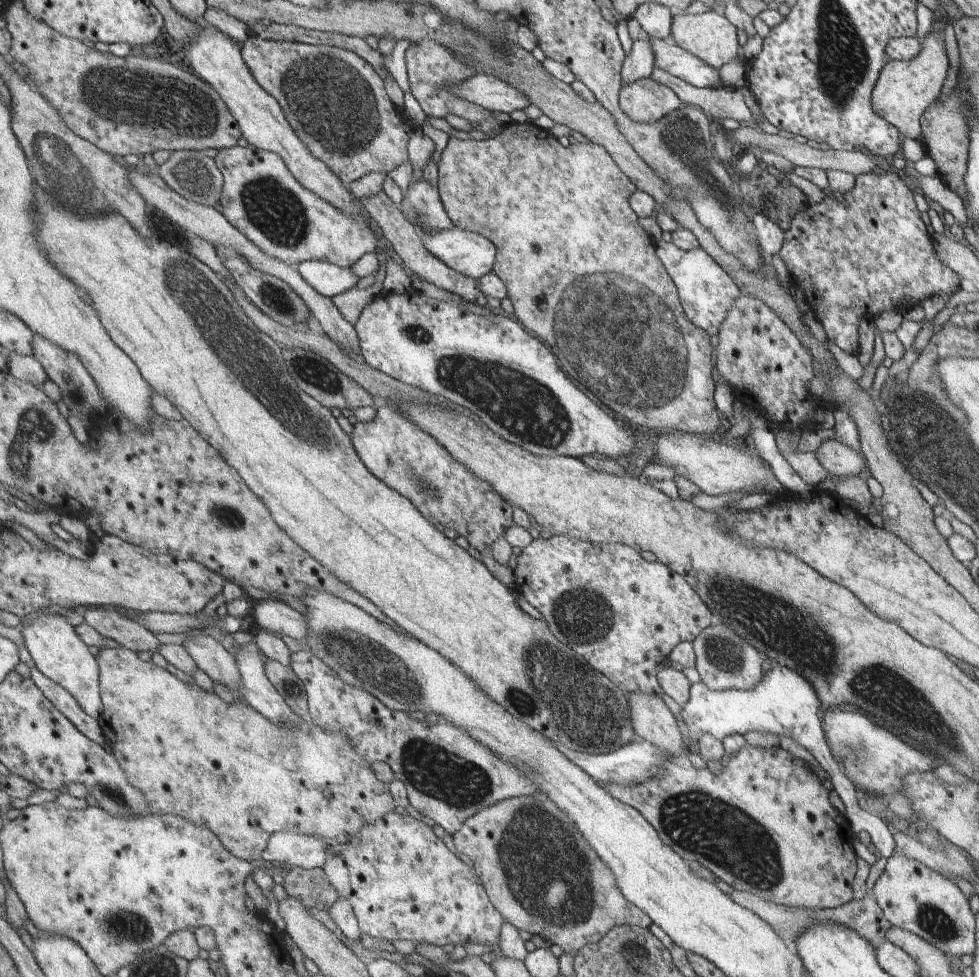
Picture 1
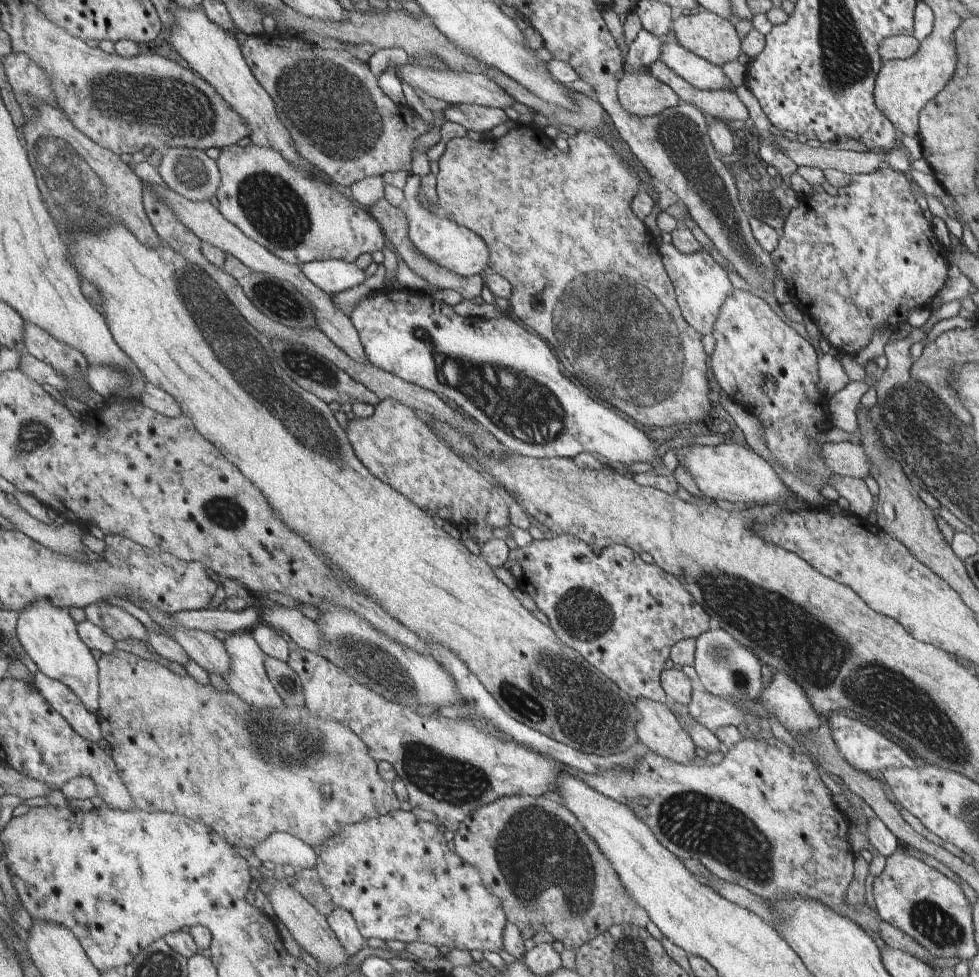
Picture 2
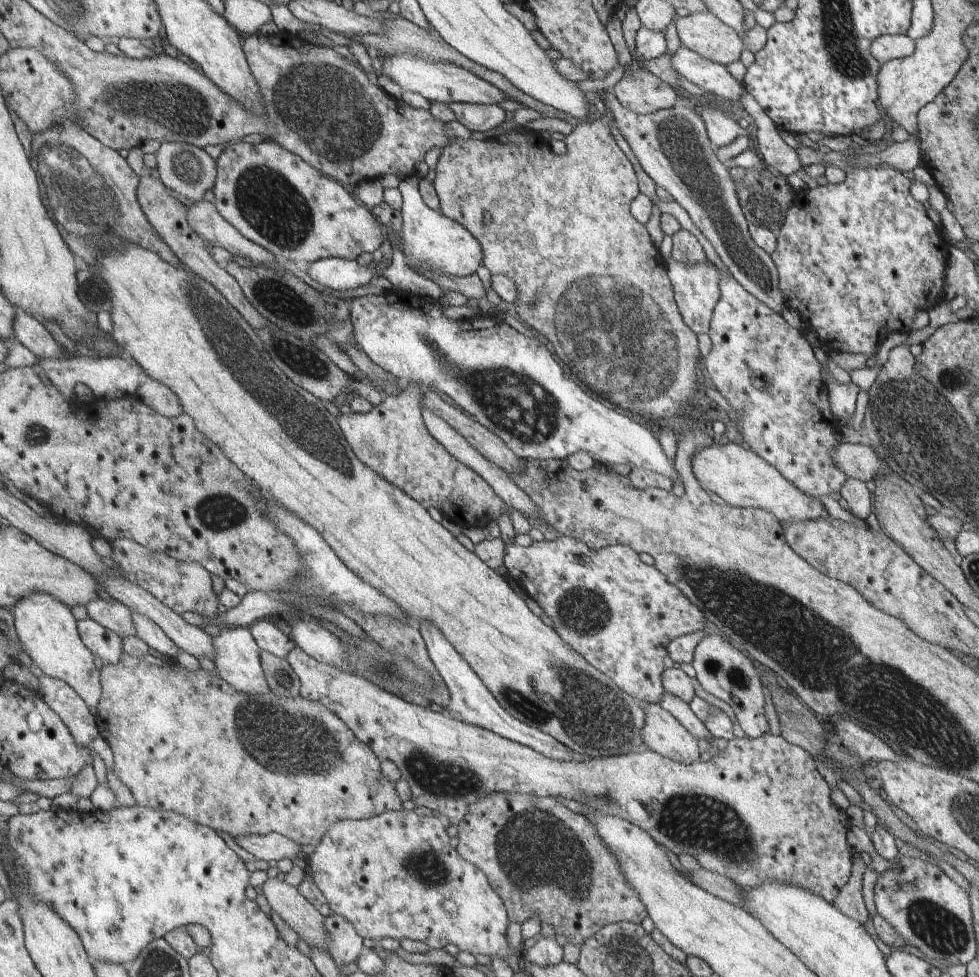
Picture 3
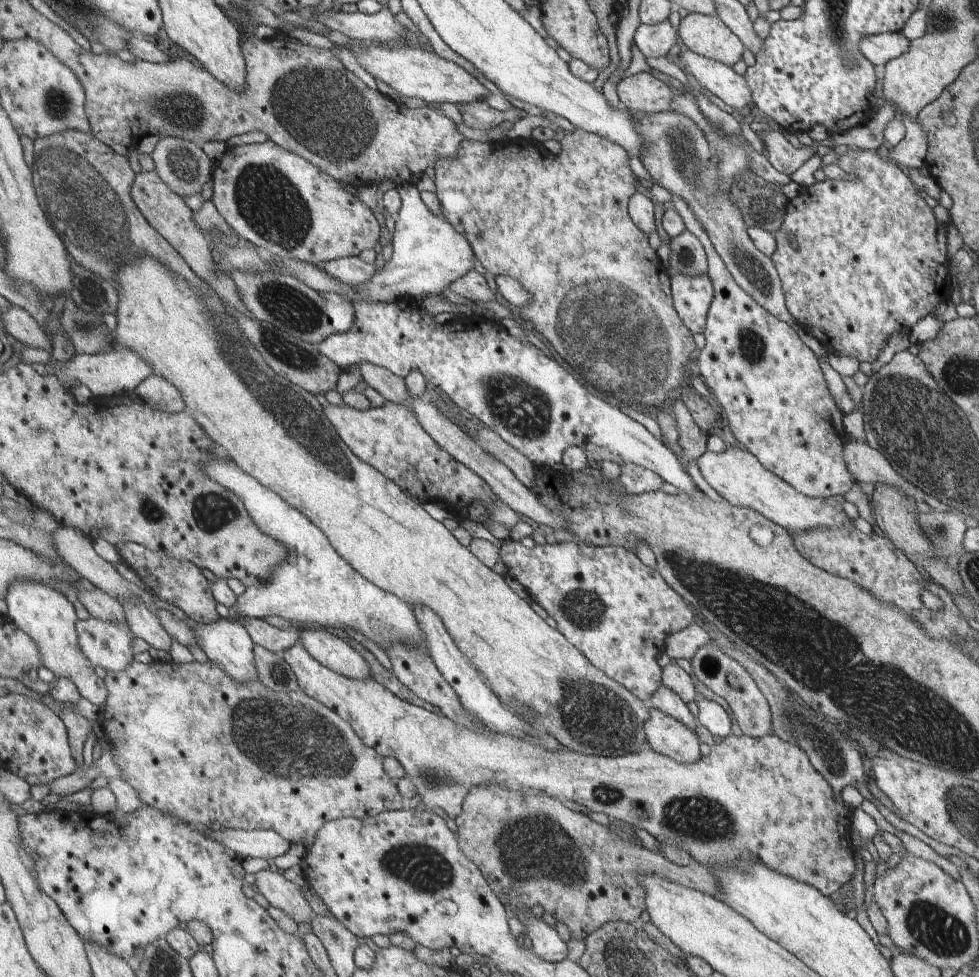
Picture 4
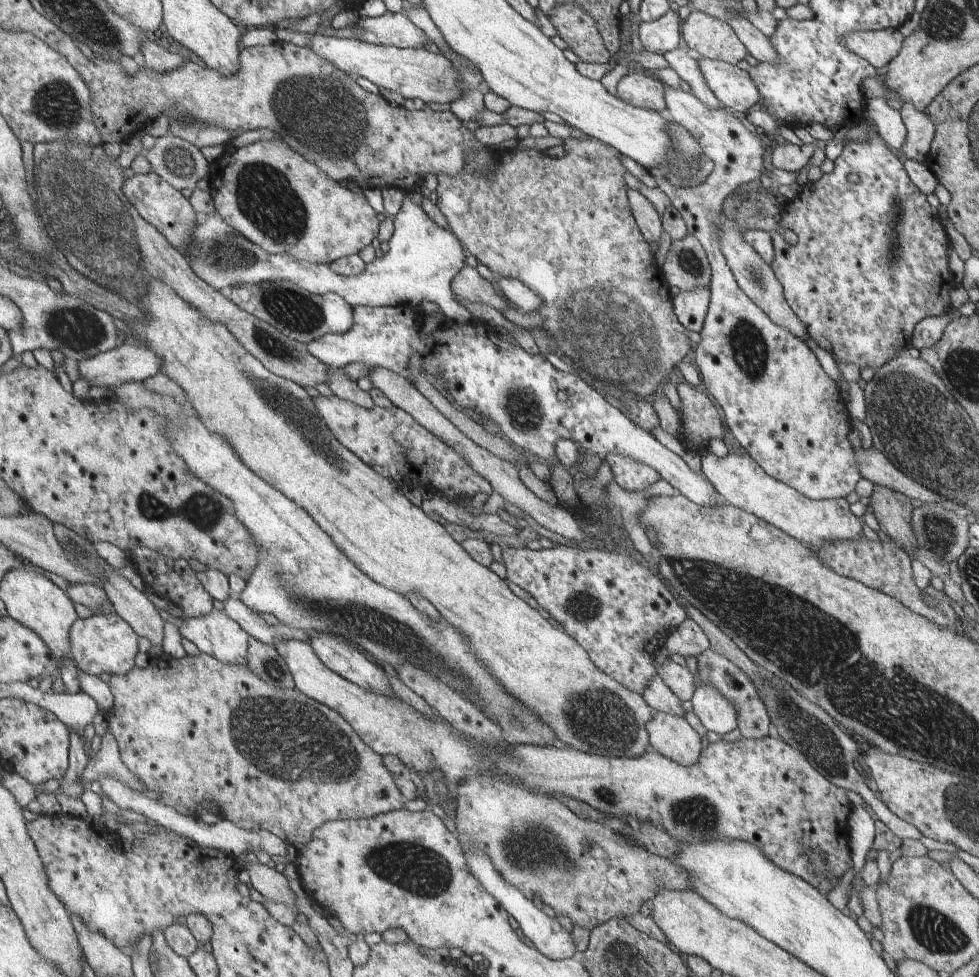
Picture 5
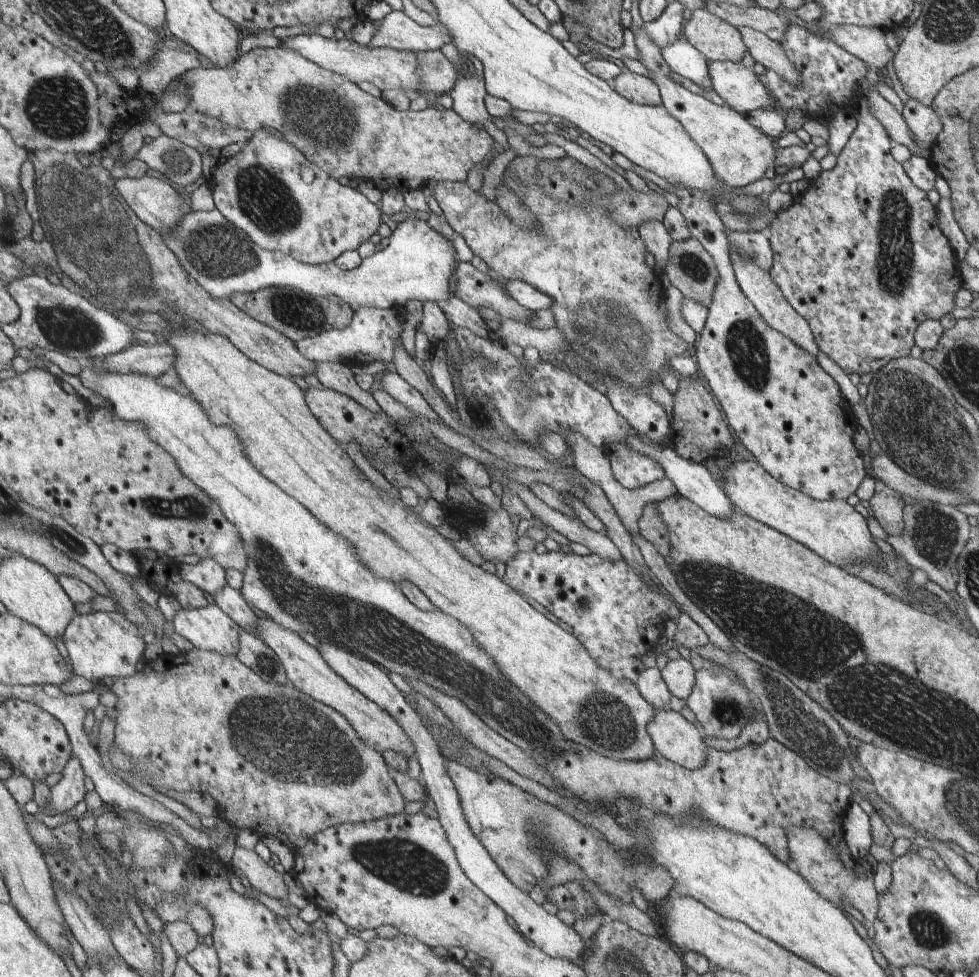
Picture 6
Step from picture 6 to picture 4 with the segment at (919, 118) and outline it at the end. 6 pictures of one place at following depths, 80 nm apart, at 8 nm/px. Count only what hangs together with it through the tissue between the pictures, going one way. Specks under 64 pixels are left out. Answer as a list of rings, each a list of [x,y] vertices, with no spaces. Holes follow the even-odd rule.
[[[904,114],[900,116],[900,119],[905,126],[905,136],[898,146],[890,148],[890,160],[896,162],[904,170],[907,170],[908,167],[918,169],[926,167],[928,132],[924,130],[924,126],[918,118],[912,120]]]

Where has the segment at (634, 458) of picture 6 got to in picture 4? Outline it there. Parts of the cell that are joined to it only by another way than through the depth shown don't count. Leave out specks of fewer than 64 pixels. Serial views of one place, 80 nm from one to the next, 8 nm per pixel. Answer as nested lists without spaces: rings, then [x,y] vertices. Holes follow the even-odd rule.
[[[618,463],[621,467],[620,479],[621,489],[630,494],[642,494],[650,490],[659,490],[664,480],[649,469],[637,466],[633,463]]]

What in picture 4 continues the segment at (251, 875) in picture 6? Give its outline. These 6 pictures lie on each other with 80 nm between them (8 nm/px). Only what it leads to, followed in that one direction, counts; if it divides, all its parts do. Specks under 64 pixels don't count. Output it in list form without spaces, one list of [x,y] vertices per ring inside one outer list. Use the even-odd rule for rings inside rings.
[[[261,870],[255,874],[255,887],[272,907],[279,908],[297,924],[310,923],[313,910],[301,894],[301,890],[274,870]]]

